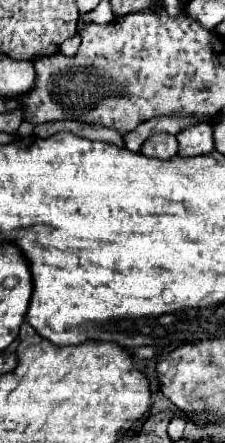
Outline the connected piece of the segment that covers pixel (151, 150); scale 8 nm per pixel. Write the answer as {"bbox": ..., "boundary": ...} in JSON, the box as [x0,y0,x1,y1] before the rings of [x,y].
{"bbox":[141,134,179,160],"boundary":[[[155,134],[153,138],[149,138],[145,142],[141,152],[145,156],[153,156],[153,158],[159,158],[159,160],[169,160],[169,158],[177,156],[179,142],[173,134]]]}

